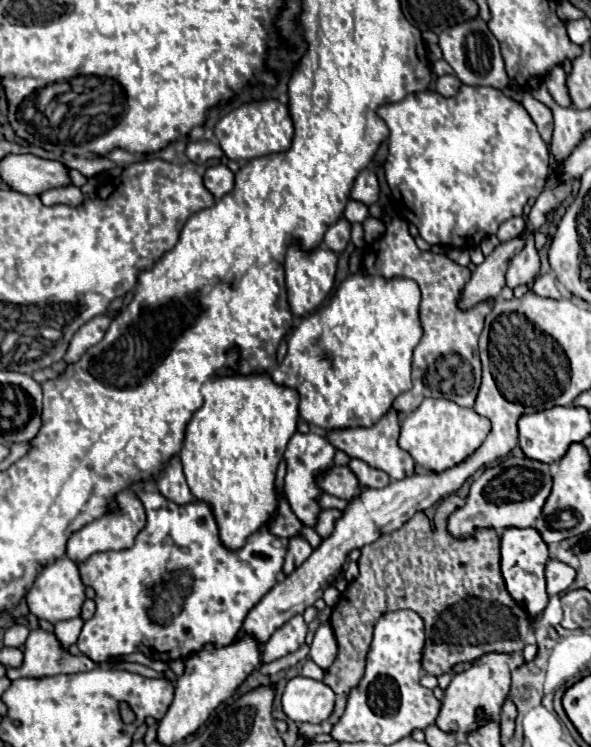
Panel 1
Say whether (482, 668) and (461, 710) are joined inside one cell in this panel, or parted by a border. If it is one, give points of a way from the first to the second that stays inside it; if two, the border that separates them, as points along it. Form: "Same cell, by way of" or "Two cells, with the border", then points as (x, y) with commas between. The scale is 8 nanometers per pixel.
Same cell, by way of (471, 690)

